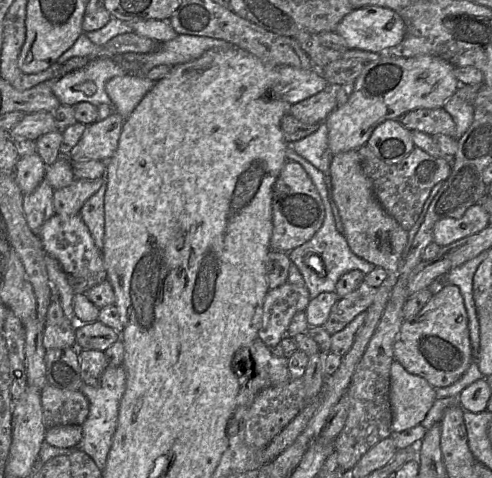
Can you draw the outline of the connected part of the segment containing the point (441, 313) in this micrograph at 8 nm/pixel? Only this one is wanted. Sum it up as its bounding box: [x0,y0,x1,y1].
[393,284,474,388]

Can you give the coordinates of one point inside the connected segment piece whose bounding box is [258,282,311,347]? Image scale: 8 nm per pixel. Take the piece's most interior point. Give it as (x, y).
(281, 303)

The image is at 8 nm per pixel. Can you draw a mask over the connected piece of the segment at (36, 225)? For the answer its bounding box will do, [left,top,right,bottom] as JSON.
[23,180,54,234]

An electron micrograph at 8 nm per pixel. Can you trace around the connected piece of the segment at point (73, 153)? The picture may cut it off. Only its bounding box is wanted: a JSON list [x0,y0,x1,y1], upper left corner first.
[69,112,124,161]

